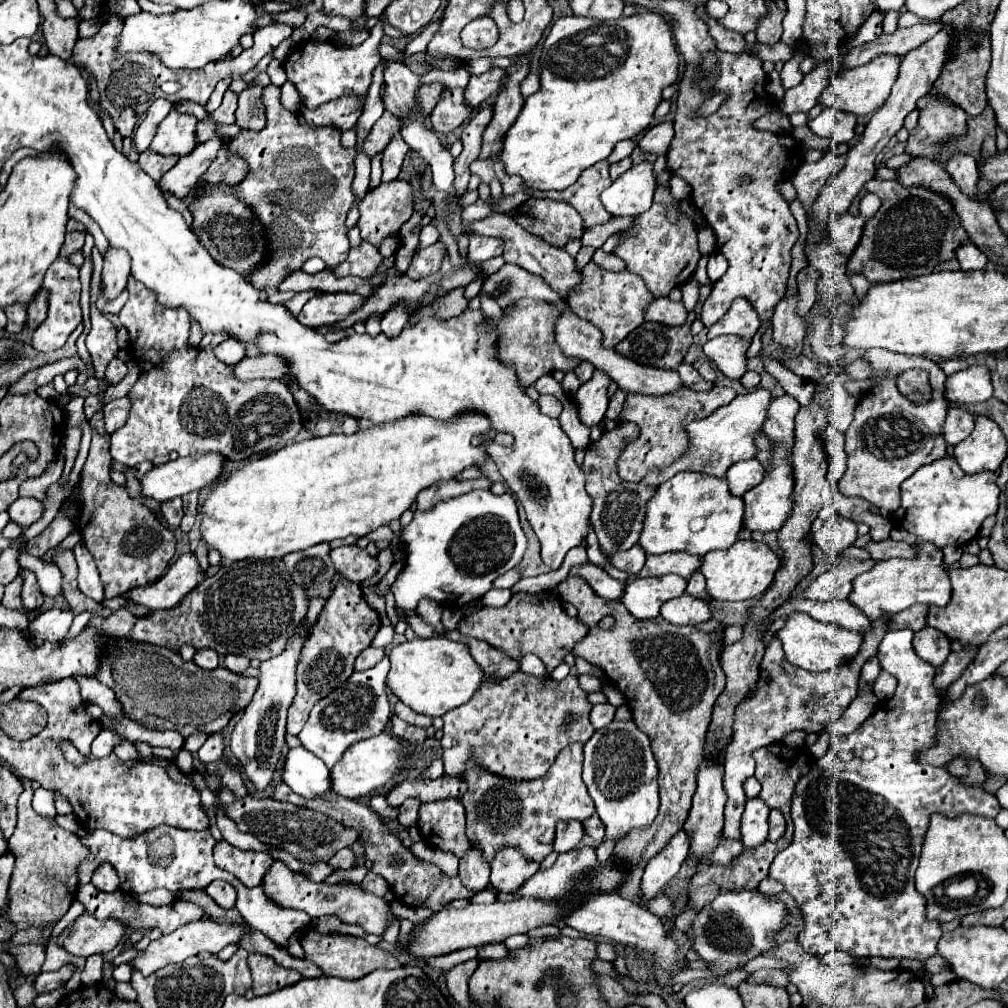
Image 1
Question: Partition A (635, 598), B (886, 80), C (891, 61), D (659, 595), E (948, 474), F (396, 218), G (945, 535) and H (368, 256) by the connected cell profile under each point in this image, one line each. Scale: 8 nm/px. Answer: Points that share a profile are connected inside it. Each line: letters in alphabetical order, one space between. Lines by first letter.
A D
B C
E G
F
H

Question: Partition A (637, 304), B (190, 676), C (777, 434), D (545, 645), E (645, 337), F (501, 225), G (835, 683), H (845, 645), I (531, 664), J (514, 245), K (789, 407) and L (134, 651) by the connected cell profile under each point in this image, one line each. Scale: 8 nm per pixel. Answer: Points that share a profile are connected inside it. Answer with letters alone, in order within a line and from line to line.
A
B L
C K
D
E
F J
G
H
I

